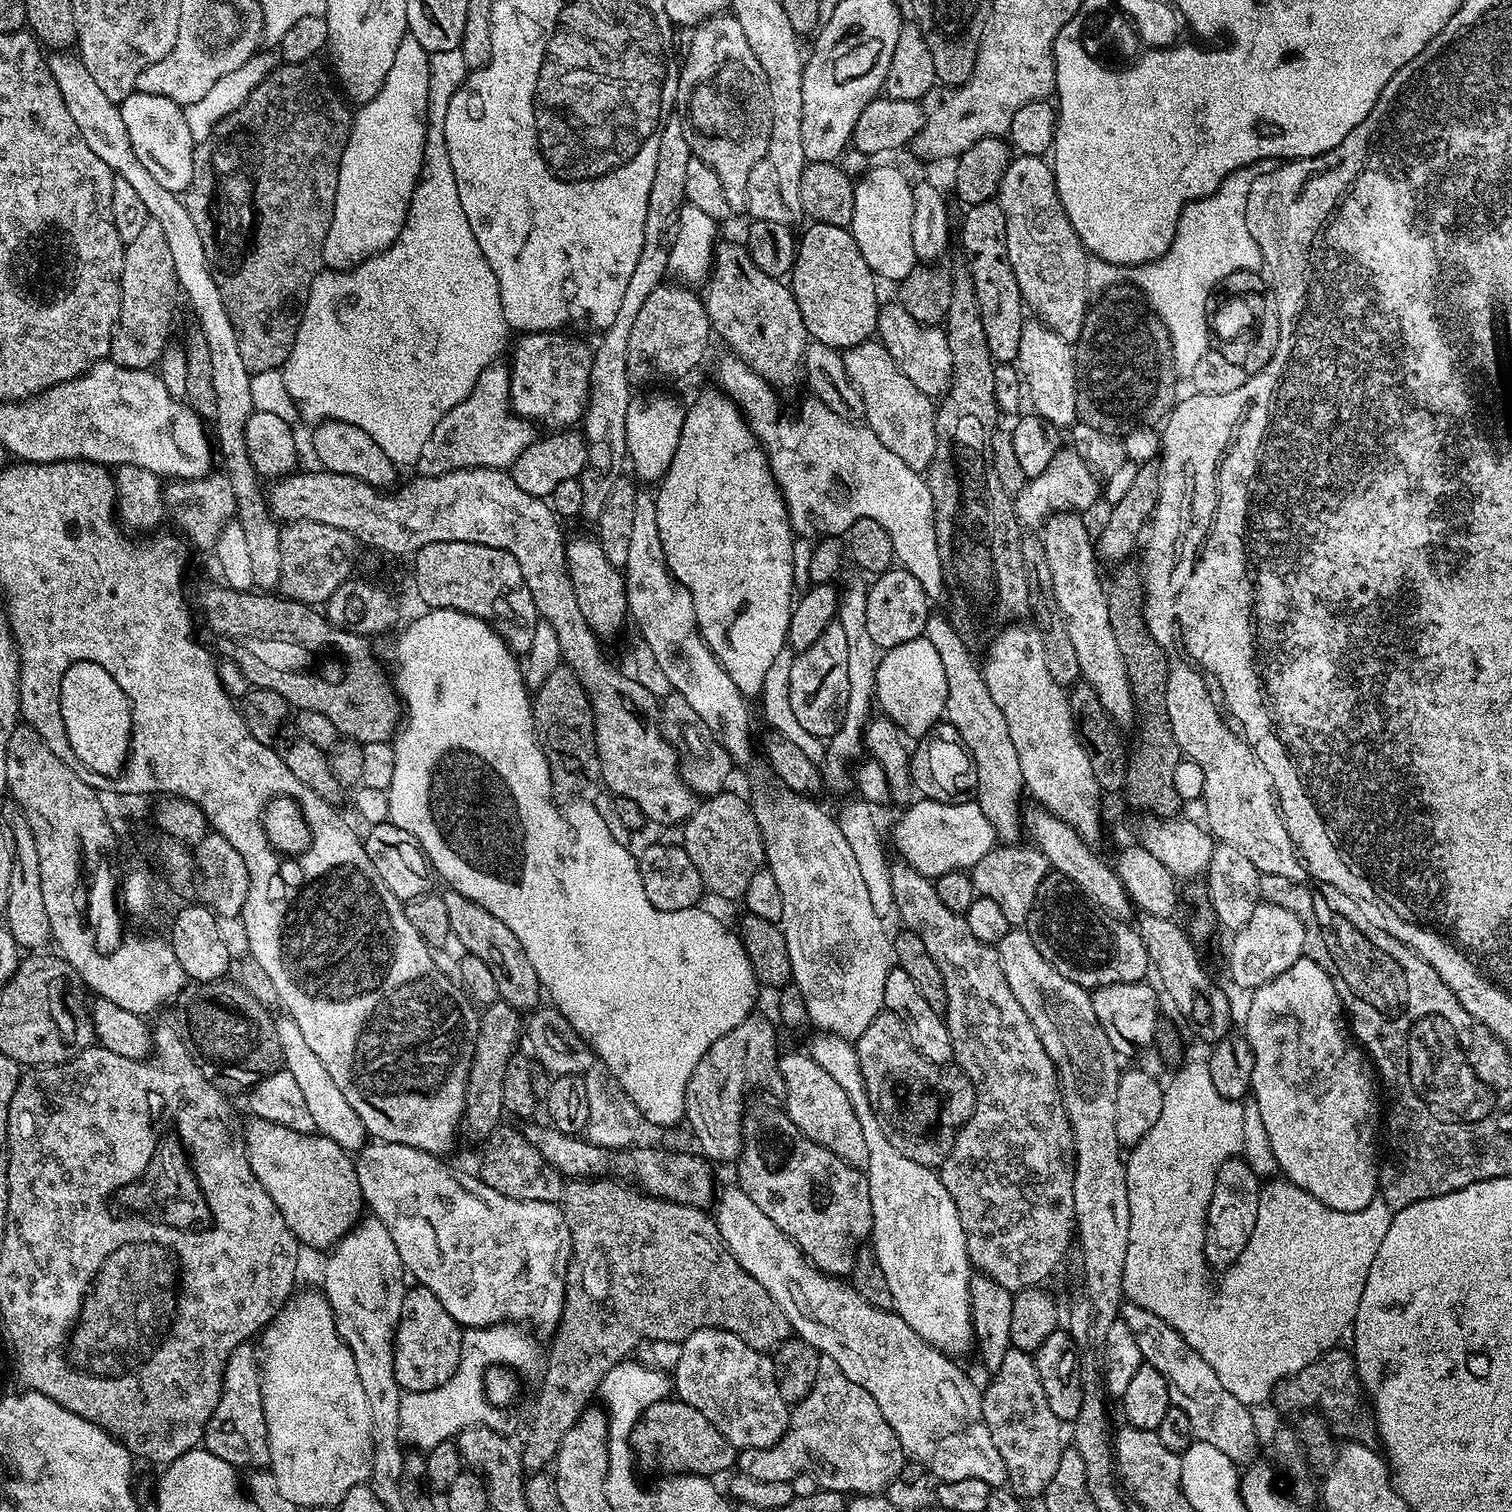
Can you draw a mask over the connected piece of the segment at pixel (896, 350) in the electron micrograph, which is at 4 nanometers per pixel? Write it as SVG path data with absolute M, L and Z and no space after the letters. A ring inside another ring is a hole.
M892 302L892 305L881 307L880 323L878 325L878 340L894 358L894 362L922 390L922 394L933 398L943 397L948 391L948 385L952 382L952 359L950 358L950 346L948 335L943 327L920 324L906 310L901 308L899 303Z

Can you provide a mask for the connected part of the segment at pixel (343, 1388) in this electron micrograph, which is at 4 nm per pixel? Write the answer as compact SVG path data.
M323 1291L300 1292L284 1301L283 1308L263 1329L264 1356L259 1361L262 1410L268 1431L267 1467L282 1490L301 1510L318 1506L331 1509L354 1486L365 1483L372 1474L374 1429L370 1406L354 1366L354 1354L345 1346L336 1329L336 1319Z

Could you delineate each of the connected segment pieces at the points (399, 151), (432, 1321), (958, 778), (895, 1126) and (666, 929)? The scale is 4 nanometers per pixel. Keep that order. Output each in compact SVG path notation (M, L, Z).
M405 36L390 74L382 82L378 94L370 102L359 105L352 118L352 132L342 154L338 170L338 190L334 202L334 218L330 222L330 234L324 243L323 267L328 270L347 270L355 268L363 260L369 260L386 251L398 238L408 217L408 207L424 165L424 143L428 129L428 95L430 94L430 53L413 38Z
M412 1286L404 1293L402 1314L396 1327L394 1374L404 1392L425 1392L441 1388L460 1365L461 1325L438 1302L429 1288Z
M947 722L936 725L934 731L919 741L917 748L913 747L910 752L910 763L912 766L912 787L925 800L937 800L943 804L961 804L973 799L978 786L978 770L972 761L972 755L968 747L960 741L960 735L956 729Z
M881 1010L874 1022L862 1030L854 1047L862 1066L870 1106L876 1112L886 1138L890 1138L890 1146L927 1168L943 1165L956 1141L957 1129L944 1123L940 1099L941 1069L918 1054L914 1042L910 1042L904 1019L896 1012Z
M434 608L423 614L425 616L418 617L396 640L394 687L402 701L403 716L391 741L394 778L390 778L387 790L388 820L418 841L421 850L428 854L433 873L439 879L441 876L451 891L470 898L470 902L478 902L478 906L490 910L494 918L510 926L514 938L522 942L522 950L526 950L526 958L530 958L534 974L538 974L541 985L546 989L547 999L548 996L552 999L549 1000L551 1007L558 1009L568 1020L568 1025L592 1047L597 1061L608 1068L625 1094L637 1104L643 1119L649 1125L652 1123L660 1128L672 1128L679 1120L685 1119L688 1106L686 1090L690 1074L701 1067L703 1060L700 1059L719 1042L720 1036L727 1032L735 1033L743 1020L753 1015L758 981L739 935L733 929L731 932L714 913L703 912L700 906L662 913L654 908L650 898L646 898L637 857L628 853L629 845L616 841L610 826L602 814L598 814L591 799L568 804L560 812L559 806L552 801L552 771L534 730L532 696L528 685L524 683L521 661L516 661L519 660L517 653L509 648L499 631L489 621L479 620L477 616L458 610Z

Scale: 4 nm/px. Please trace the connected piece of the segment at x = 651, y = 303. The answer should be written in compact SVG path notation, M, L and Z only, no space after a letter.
M665 282L656 287L642 310L638 310L628 339L628 377L633 385L668 384L690 375L699 366L708 348L710 325L703 299L692 292L695 291L691 287L679 282Z

